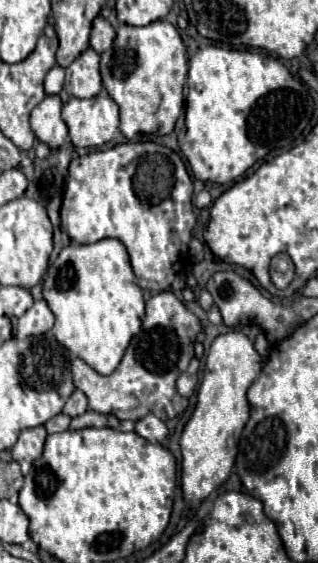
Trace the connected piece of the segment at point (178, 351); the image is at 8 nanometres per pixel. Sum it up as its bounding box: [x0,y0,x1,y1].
[72,291,200,421]

